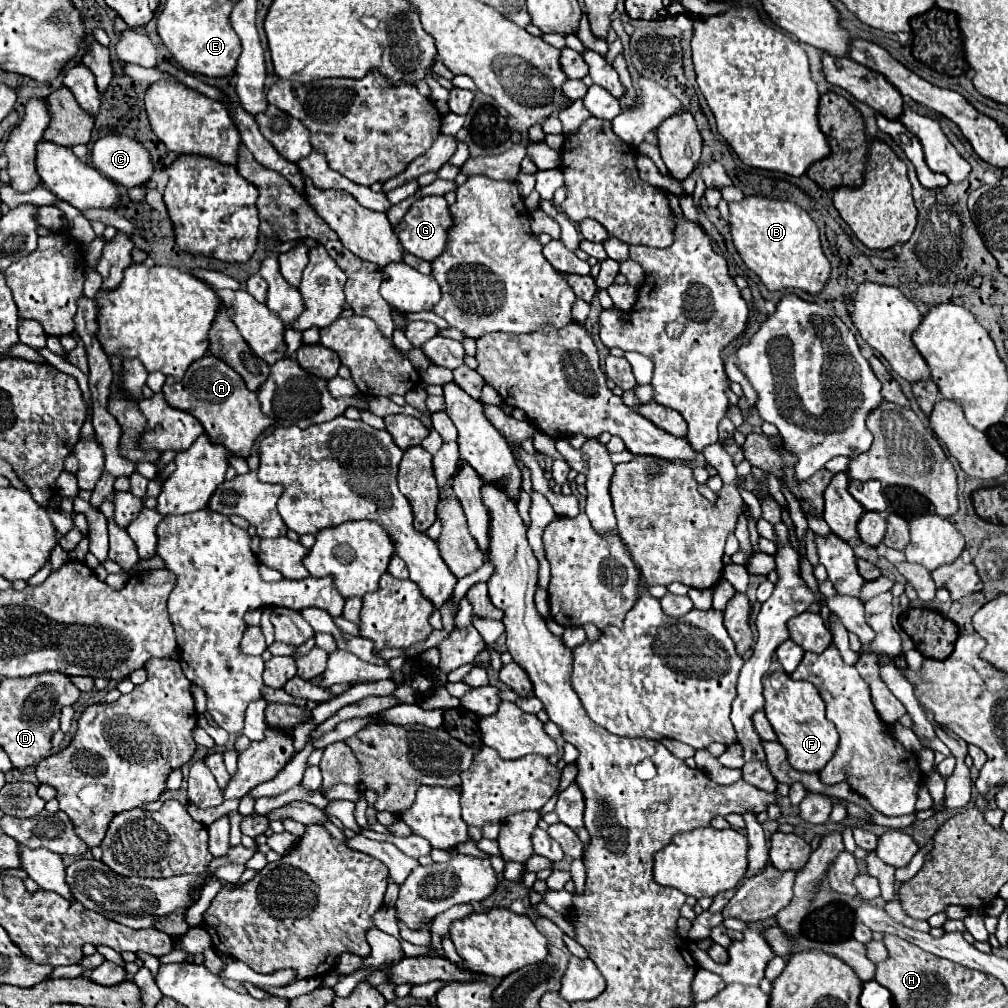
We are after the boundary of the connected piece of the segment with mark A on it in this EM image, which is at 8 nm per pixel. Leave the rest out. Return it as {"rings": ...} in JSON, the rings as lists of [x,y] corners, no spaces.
{"rings":[[[207,354],[195,360],[187,368],[181,382],[175,382],[169,376],[163,386],[163,396],[171,408],[177,408],[195,416],[203,424],[205,434],[215,444],[223,444],[231,454],[237,454],[237,456],[249,456],[257,436],[273,424],[273,420],[261,412],[257,394],[247,390],[243,378],[231,366],[215,358],[213,354]]]}

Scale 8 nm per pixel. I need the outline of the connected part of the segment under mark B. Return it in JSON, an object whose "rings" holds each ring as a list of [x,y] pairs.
{"rings":[[[745,196],[741,202],[729,202],[729,226],[739,256],[771,292],[799,288],[817,294],[823,290],[831,266],[821,250],[819,228],[803,208],[789,200]]]}

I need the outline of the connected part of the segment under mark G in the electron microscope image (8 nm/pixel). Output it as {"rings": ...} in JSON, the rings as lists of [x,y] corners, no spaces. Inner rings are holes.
{"rings":[[[423,196],[403,216],[395,234],[407,252],[431,262],[443,252],[449,226],[451,214],[445,198]]]}

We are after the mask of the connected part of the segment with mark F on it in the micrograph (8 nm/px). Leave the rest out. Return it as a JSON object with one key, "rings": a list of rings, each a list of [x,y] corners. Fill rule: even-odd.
{"rings":[[[773,672],[763,680],[765,714],[771,722],[777,742],[787,750],[787,762],[799,772],[819,772],[825,768],[827,760],[835,754],[839,744],[839,734],[835,726],[825,718],[825,702],[821,700],[817,688],[809,682],[795,682],[787,672]]]}

